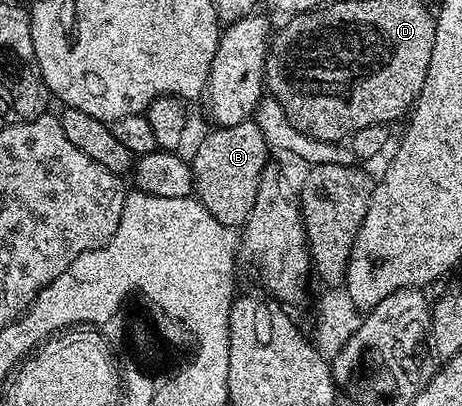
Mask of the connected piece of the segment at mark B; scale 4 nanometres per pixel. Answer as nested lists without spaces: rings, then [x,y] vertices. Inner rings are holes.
[[[251,119],[233,127],[215,127],[212,130],[196,147],[195,154],[189,157],[191,173],[195,176],[194,196],[220,225],[239,227],[253,211],[261,171],[269,164],[269,148],[265,135]]]

